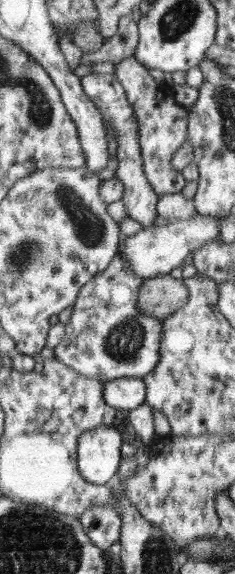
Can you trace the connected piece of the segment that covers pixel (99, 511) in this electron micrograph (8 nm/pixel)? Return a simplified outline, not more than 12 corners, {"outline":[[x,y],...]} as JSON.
{"outline":[[109,506],[78,518],[93,544],[111,549],[124,519]]}

